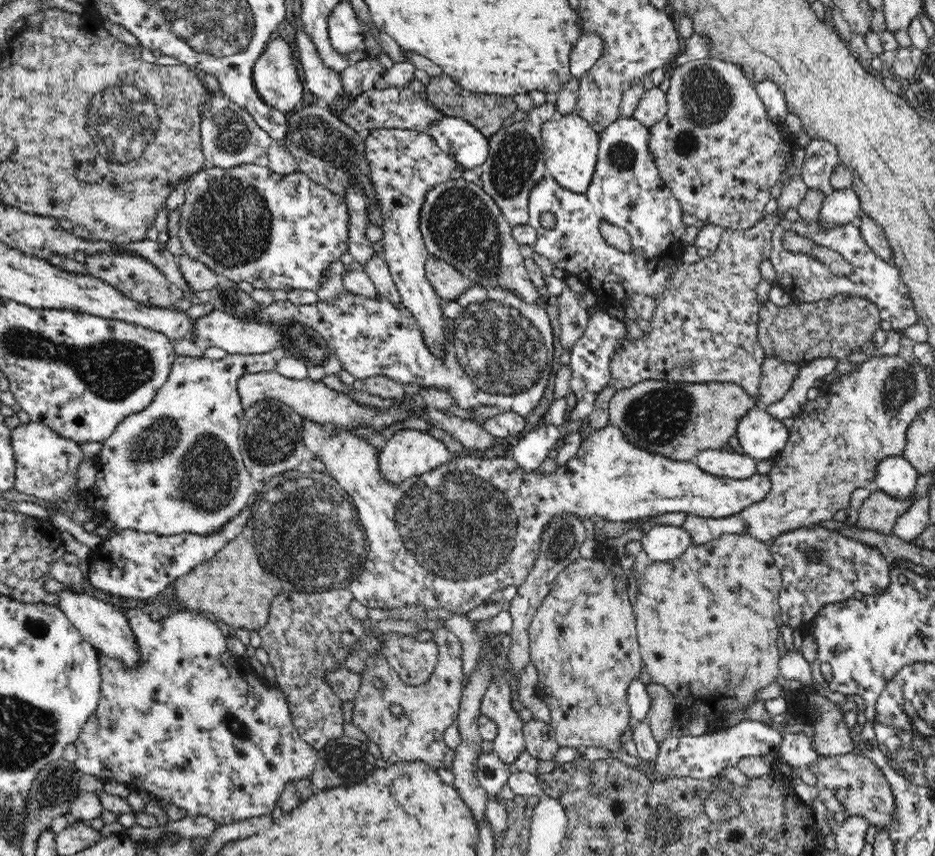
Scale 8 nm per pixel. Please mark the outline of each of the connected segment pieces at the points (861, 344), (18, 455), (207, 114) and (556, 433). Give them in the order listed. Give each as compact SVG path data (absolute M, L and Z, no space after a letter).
M858 293L836 294L816 302L795 302L778 307L767 300L761 307L758 305L758 339L764 349L765 356L773 356L781 362L795 362L804 366L816 358L836 358L837 362L854 359L852 352L868 348L874 334L880 329L881 316L878 307L865 296Z
M28 421L10 430L10 445L16 459L14 488L18 492L48 500L52 504L62 500L75 501L74 496L81 492L76 488L78 464L85 458L78 443L58 435L44 423Z
M221 93L211 94L208 106L202 110L200 139L204 153L204 168L232 168L242 164L254 164L258 156L269 150L275 142L273 138L258 126L253 116Z
M547 421L537 429L532 429L512 447L510 457L516 461L525 472L534 472L548 458L550 450L560 444L564 433L562 426L555 426Z

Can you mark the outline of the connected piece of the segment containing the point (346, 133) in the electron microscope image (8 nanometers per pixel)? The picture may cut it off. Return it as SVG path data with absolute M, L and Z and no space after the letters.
M326 105L323 108L308 106L298 112L292 110L291 114L286 114L286 123L288 123L288 134L280 143L294 155L298 161L299 170L328 191L343 197L347 194L346 186L350 182L359 182L359 186L363 186L366 196L372 203L368 210L370 225L382 228L383 216L379 208L377 191L370 179L366 147L358 133L350 130L338 116L332 115L332 111Z

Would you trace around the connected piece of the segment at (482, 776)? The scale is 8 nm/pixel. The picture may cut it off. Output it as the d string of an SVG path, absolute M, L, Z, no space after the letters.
M494 750L488 753L482 753L480 758L478 758L476 768L476 774L480 784L492 799L495 796L499 796L500 790L507 783L510 774L517 771L512 764L502 762Z

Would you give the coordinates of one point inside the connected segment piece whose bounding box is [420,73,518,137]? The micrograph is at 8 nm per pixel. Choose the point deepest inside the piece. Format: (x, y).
(486, 112)

